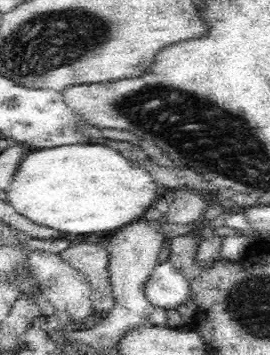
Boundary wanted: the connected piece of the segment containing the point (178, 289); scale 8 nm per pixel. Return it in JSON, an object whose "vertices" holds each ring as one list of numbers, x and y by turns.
{"vertices":[[168,261,159,263,142,286,146,302,151,307,176,309,189,299,188,286,183,277,171,268]]}

